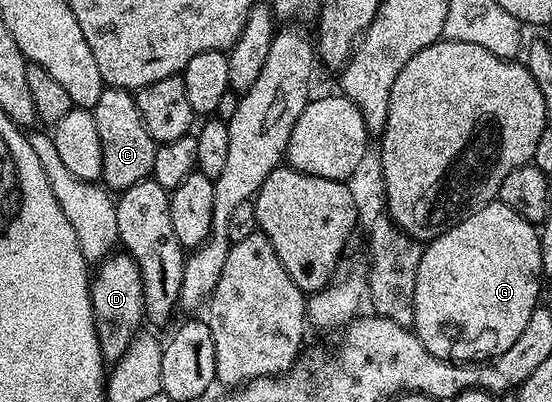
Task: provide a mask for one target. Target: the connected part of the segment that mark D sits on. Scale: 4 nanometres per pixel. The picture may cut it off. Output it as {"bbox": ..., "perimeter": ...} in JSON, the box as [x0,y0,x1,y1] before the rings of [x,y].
{"bbox":[90,250,145,362],"perimeter":[[[123,250],[113,251],[105,260],[99,261],[97,270],[90,280],[92,290],[92,313],[96,319],[96,333],[100,353],[105,361],[115,362],[126,354],[130,342],[141,331],[145,323],[144,287],[139,266]]]}

